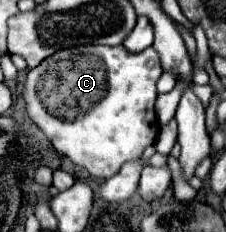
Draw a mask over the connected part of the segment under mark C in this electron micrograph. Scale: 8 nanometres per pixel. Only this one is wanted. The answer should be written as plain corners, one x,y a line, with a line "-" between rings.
77,46
59,50
45,58
37,68
31,68
23,88
23,100
29,118
43,130
59,154
71,158
77,166
87,168
95,178
111,178
125,162
141,158
143,150
157,140
155,84
159,76
161,64
153,46
139,54
127,52
123,46

